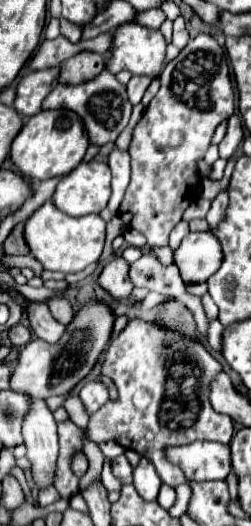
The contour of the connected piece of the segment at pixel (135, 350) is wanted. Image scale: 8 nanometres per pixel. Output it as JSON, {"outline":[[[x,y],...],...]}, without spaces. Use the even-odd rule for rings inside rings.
{"outline":[[[130,320],[126,328],[110,342],[106,358],[102,362],[102,374],[112,378],[118,388],[118,400],[106,402],[98,412],[90,416],[86,430],[78,428],[72,420],[58,422],[60,456],[58,456],[58,482],[56,490],[62,498],[70,498],[78,492],[78,478],[72,472],[72,456],[82,452],[84,438],[92,442],[114,440],[124,448],[134,448],[144,454],[158,470],[164,484],[178,486],[186,482],[182,470],[166,460],[164,450],[168,446],[182,446],[194,440],[214,440],[229,444],[234,434],[234,422],[226,414],[218,414],[210,404],[210,382],[214,374],[222,372],[220,362],[194,338],[182,338],[158,324],[144,320]],[[178,350],[178,362],[176,358]],[[172,352],[172,360],[168,358]]]}

